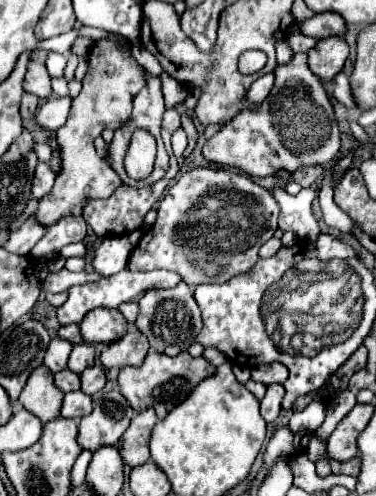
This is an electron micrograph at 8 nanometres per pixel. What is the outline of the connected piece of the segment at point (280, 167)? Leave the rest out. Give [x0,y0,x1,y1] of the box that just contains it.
[202,53,340,177]

